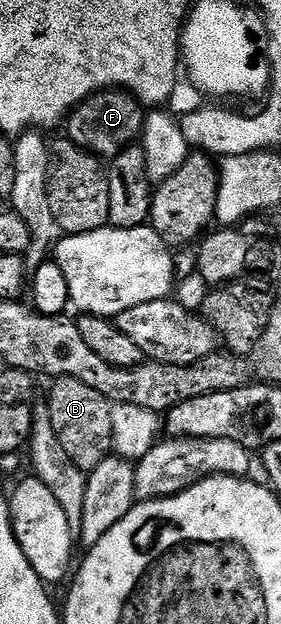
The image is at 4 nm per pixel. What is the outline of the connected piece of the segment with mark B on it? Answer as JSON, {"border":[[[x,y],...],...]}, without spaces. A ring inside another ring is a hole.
{"border":[[[76,378],[54,379],[51,398],[46,399],[49,420],[53,424],[53,432],[65,448],[65,456],[73,460],[79,470],[89,472],[101,464],[113,450],[111,437],[113,437],[112,403],[108,402],[101,392],[93,392],[89,384],[81,384]]]}

